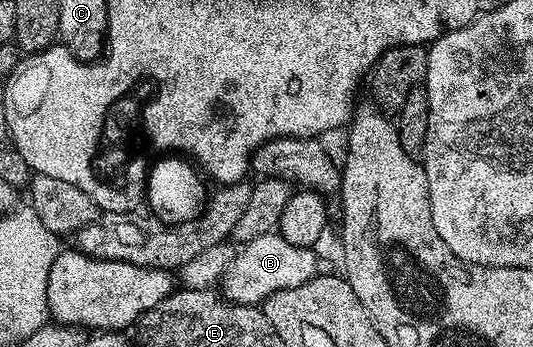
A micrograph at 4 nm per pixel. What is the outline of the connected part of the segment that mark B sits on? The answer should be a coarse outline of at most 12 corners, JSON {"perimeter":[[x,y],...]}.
{"perimeter":[[279,233],[238,250],[220,281],[230,303],[264,304],[318,274],[312,247]]}

